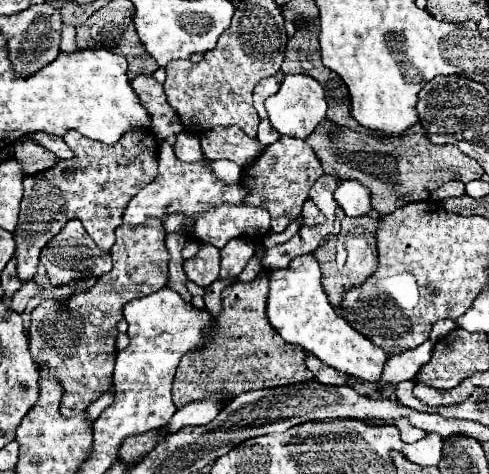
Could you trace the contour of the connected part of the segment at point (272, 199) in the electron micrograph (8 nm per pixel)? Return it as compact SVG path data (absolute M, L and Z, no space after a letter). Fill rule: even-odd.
M284 136L280 138L280 142L268 146L252 166L242 170L240 182L250 190L250 194L246 196L246 204L266 208L272 216L272 230L282 232L284 228L288 228L290 222L300 218L302 204L308 200L308 190L322 174L322 164L312 148L306 144L306 140Z

